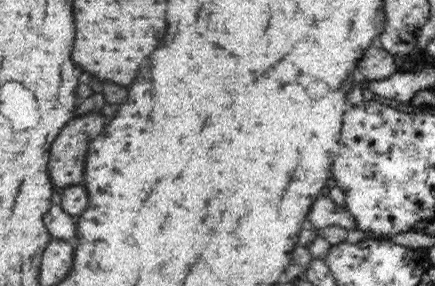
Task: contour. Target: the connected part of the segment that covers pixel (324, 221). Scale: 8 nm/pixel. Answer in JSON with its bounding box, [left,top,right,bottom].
[307,197,356,231]

